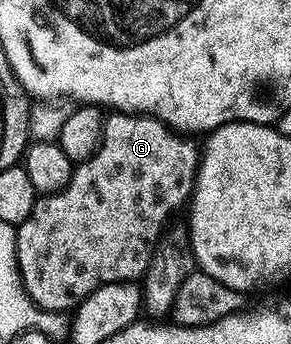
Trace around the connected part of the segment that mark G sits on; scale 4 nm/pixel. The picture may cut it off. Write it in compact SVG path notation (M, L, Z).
M110 113L105 116L102 140L94 155L75 166L63 191L35 198L32 213L28 213L25 221L17 224L18 273L36 306L43 311L66 313L77 308L96 289L110 283L138 281L145 276L159 250L158 238L170 214L182 206L183 210L191 202L194 193L200 147L190 139L193 138L148 115Z

